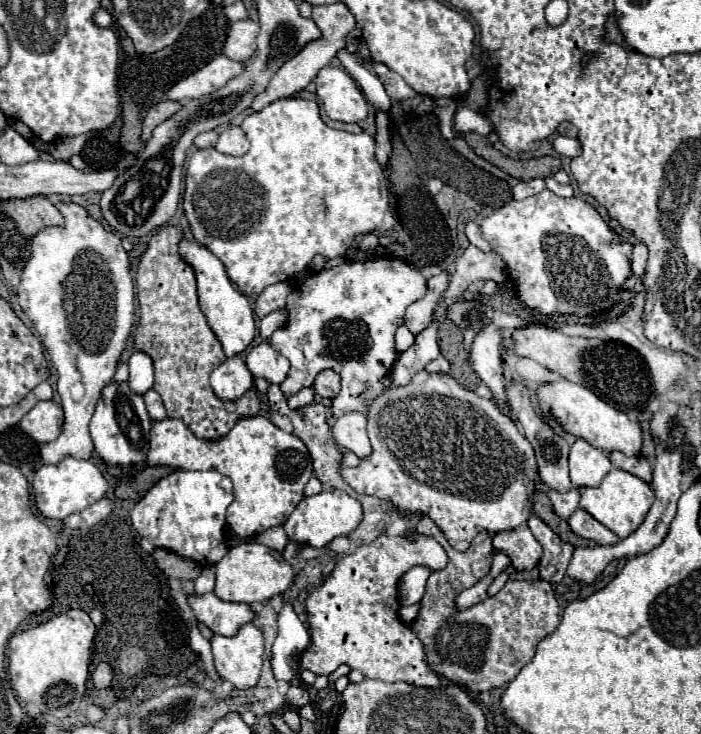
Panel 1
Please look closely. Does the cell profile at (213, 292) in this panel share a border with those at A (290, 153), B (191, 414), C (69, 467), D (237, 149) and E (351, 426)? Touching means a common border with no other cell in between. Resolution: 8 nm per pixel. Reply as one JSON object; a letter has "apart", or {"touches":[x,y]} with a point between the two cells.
{"A":{"touches":[222,265]},"B":{"touches":[197,298]},"C":"apart","D":"apart","E":"apart"}

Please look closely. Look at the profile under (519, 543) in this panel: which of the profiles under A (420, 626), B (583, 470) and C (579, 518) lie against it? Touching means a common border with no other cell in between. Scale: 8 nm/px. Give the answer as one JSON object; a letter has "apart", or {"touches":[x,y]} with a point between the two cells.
{"A":{"touches":[492,545]},"B":"apart","C":"apart"}

